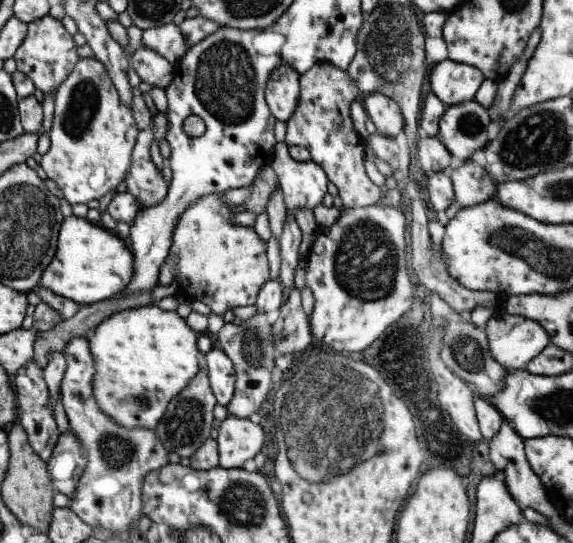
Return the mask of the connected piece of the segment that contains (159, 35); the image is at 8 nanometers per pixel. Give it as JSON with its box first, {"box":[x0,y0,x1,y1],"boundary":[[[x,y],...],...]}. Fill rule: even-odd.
{"box":[141,22,187,65],"boundary":[[[172,22],[143,30],[141,46],[154,49],[160,56],[174,65],[187,51],[184,37],[178,25],[174,25]]]}

